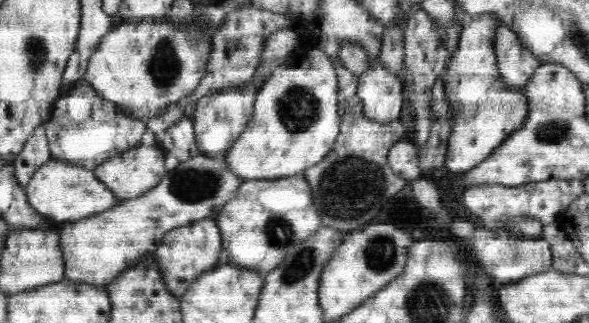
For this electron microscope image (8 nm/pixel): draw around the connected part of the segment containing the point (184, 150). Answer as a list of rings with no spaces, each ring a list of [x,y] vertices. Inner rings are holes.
[[[183,117],[175,122],[170,128],[167,128],[162,136],[162,146],[181,162],[190,160],[198,154],[198,143],[194,135],[193,120]]]

